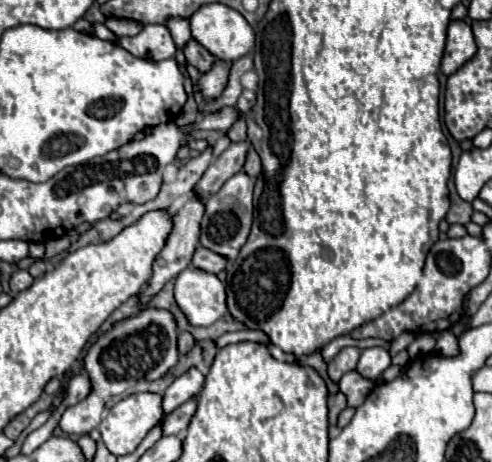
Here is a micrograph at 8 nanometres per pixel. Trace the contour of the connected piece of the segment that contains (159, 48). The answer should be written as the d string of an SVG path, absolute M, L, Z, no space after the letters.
M144 25L142 33L134 37L122 37L118 41L124 49L142 59L146 59L146 55L150 53L154 61L160 61L160 59L170 59L176 53L176 45L166 25Z

